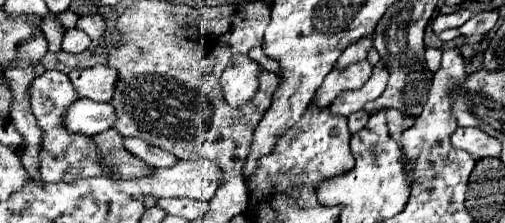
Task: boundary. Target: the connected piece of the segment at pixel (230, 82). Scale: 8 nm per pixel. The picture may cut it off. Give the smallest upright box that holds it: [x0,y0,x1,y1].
[222,57,260,105]

